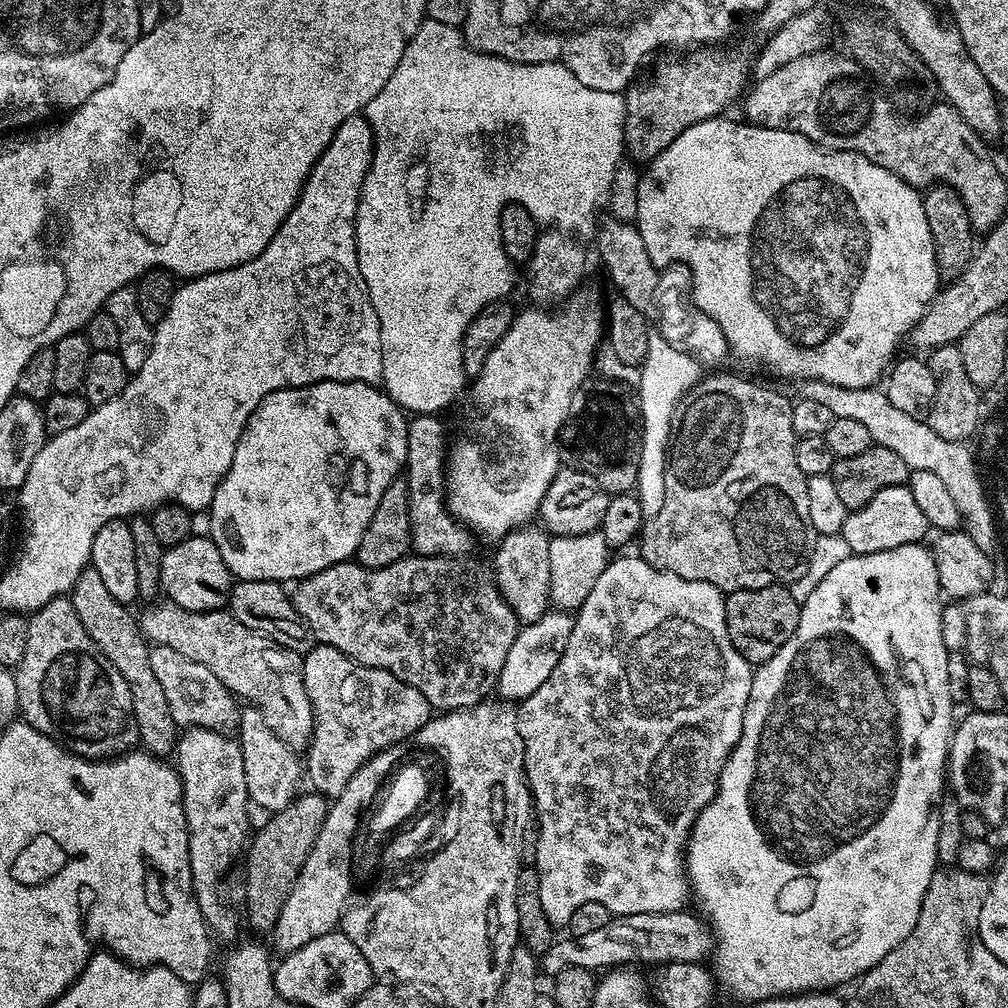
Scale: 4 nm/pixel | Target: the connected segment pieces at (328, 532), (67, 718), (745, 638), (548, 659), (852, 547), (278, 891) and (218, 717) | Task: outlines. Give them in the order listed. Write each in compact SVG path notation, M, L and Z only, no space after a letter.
M327 380L326 382L318 382L317 384L307 384L301 388L283 388L282 390L274 390L270 394L266 394L266 398L262 398L262 402L258 402L258 406L250 414L250 418L242 430L242 438L238 438L238 450L234 450L234 462L230 462L230 470L218 486L218 490L214 494L214 498L210 505L210 515L212 517L210 537L213 542L217 544L218 551L222 554L222 559L233 577L235 577L237 581L274 580L277 582L289 582L288 580L292 580L291 582L299 582L306 579L310 574L318 574L318 570L326 570L335 564L343 564L351 561L358 550L358 542L362 542L362 534L366 534L366 526L370 526L370 518L374 518L374 510L378 510L378 502L382 498L382 493L386 490L386 486L390 486L390 482L401 475L404 463L406 462L407 437L408 420L406 419L405 413L394 403L394 401L391 400L391 398L389 398L387 392L381 390L375 384L363 384L357 380Z
M55 596L46 602L46 606L31 613L27 621L26 654L22 654L22 662L14 669L19 715L23 723L34 726L34 730L52 737L75 756L85 756L87 760L106 760L133 751L140 744L140 735L132 709L130 686L109 662L106 654L98 650L90 634L86 634L86 626L78 622L71 599L68 596Z
M771 584L754 590L738 590L729 592L724 598L726 610L726 630L730 634L730 642L742 658L746 658L753 666L764 664L787 642L794 630L798 630L801 601L796 600L791 587L783 584Z
M550 610L538 622L523 625L517 631L514 646L510 646L510 654L506 654L506 663L496 683L498 692L504 695L501 697L508 702L519 702L534 694L554 674L554 666L558 666L558 658L562 658L573 630L574 619L564 610Z
M899 484L886 486L886 490L878 490L878 494L874 494L874 498L866 502L866 506L851 509L838 536L839 539L844 539L847 551L851 555L861 556L921 543L927 532L930 532L930 526L926 522L926 514L922 514L922 509L914 499L914 494L910 494L908 485Z
M308 790L305 796L304 793L297 795L290 807L271 813L257 832L255 829L246 848L248 861L244 864L248 924L254 931L271 933L272 927L278 922L282 905L286 903L286 898L290 898L290 890L294 890L294 882L298 882L298 874L314 846L314 838L318 838L318 830L322 830L322 822L328 816L328 805L325 797Z
M161 644L151 645L148 653L150 667L154 669L154 674L166 693L170 718L174 718L177 729L209 728L225 734L237 731L240 722L237 697L222 682L218 682L218 678L210 674L210 670L202 666L202 662L194 662L194 658L186 658L186 654L178 654L178 650L170 650L170 646Z

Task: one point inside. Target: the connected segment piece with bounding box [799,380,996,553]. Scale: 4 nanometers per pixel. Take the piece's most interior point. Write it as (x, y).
(910, 437)

